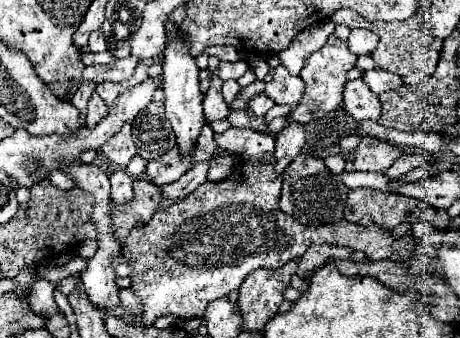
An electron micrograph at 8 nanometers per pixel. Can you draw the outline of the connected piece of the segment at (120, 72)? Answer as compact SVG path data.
M130 55L126 59L116 59L116 61L110 61L106 65L92 65L92 67L84 69L82 79L96 81L96 83L102 83L102 81L116 81L118 83L118 81L130 79L134 75L134 69L138 63L140 63L140 59Z

